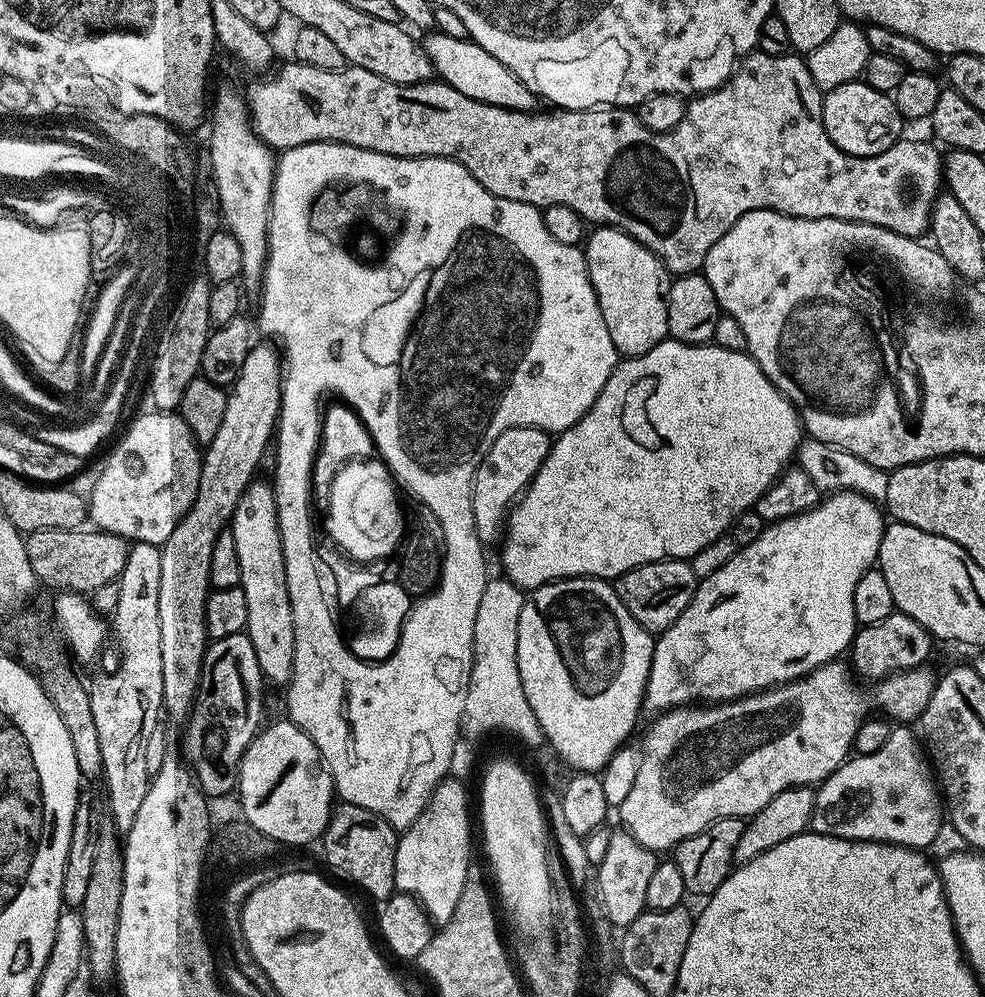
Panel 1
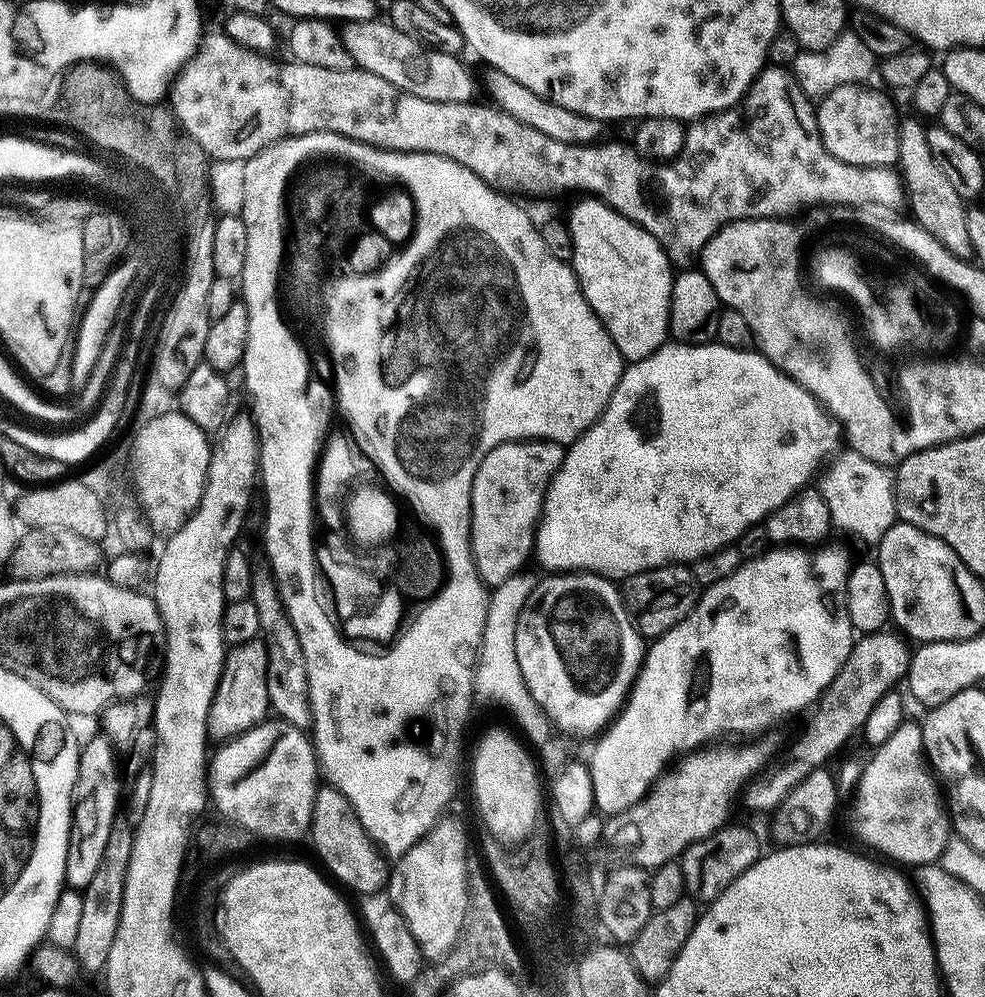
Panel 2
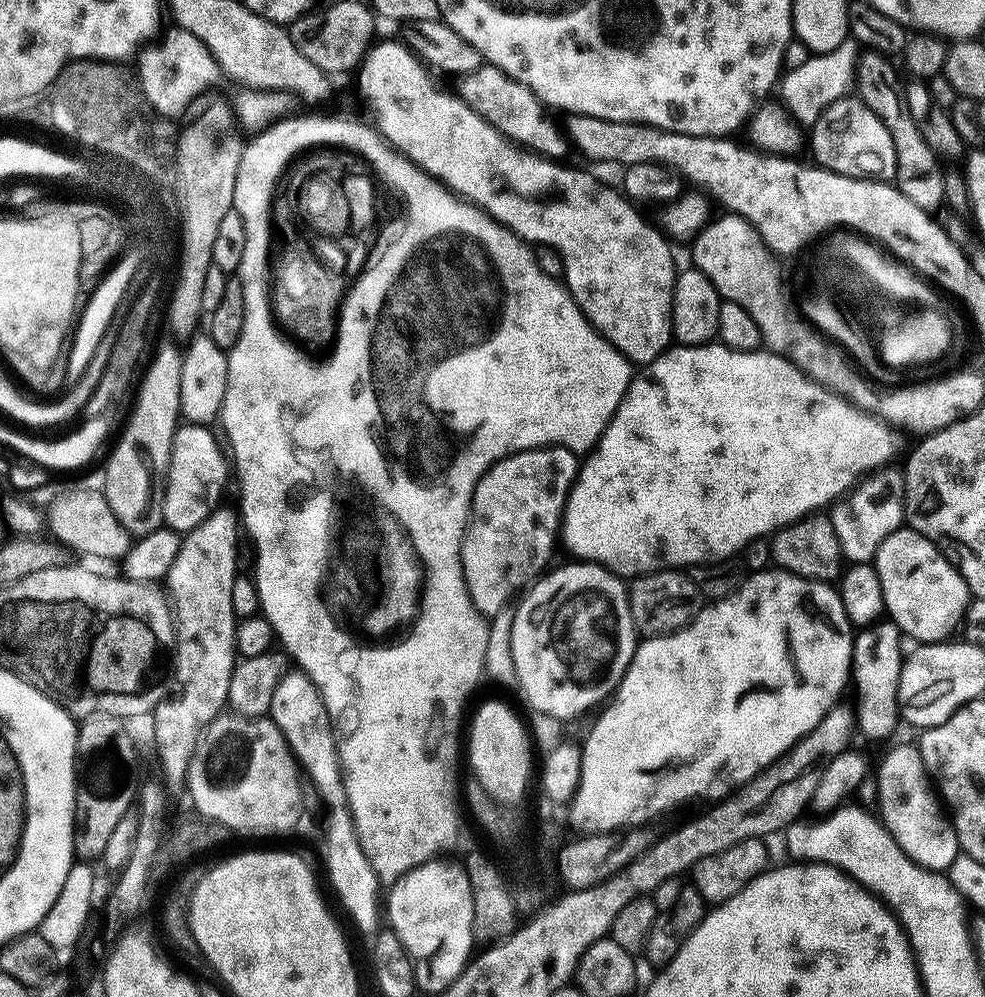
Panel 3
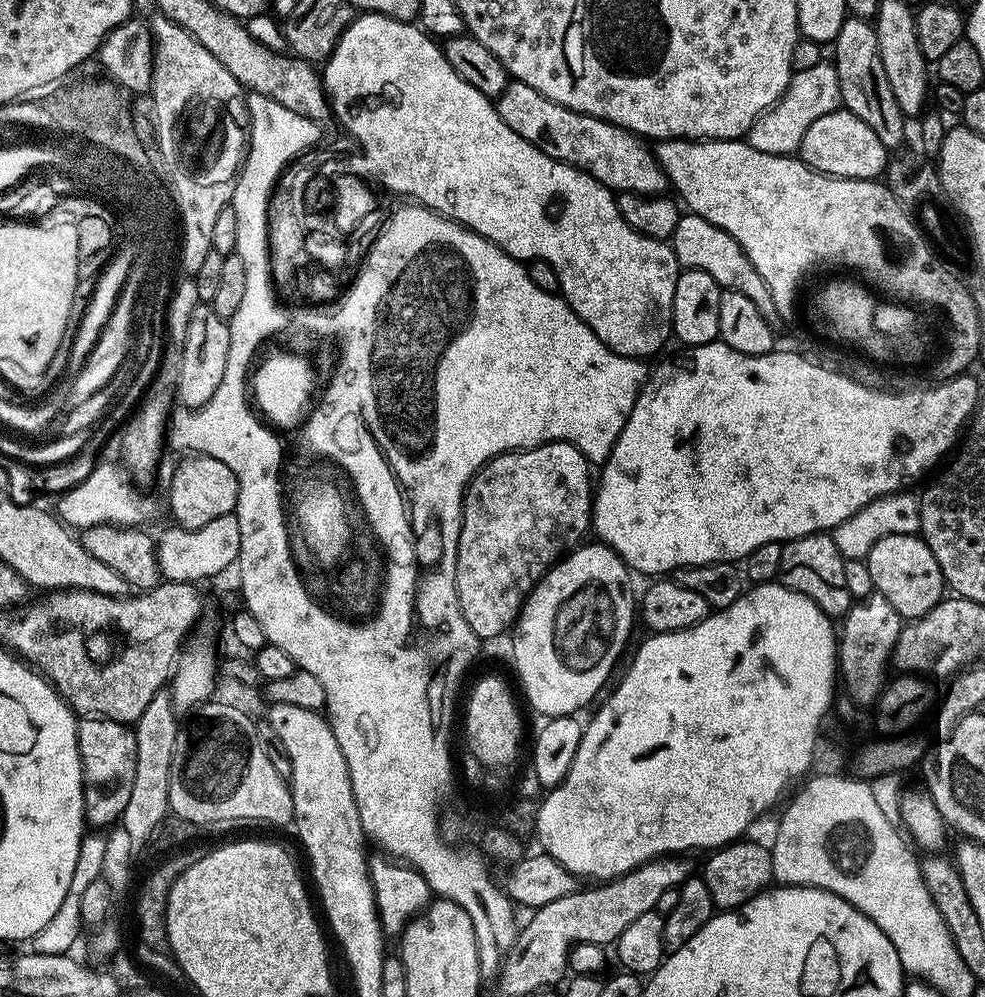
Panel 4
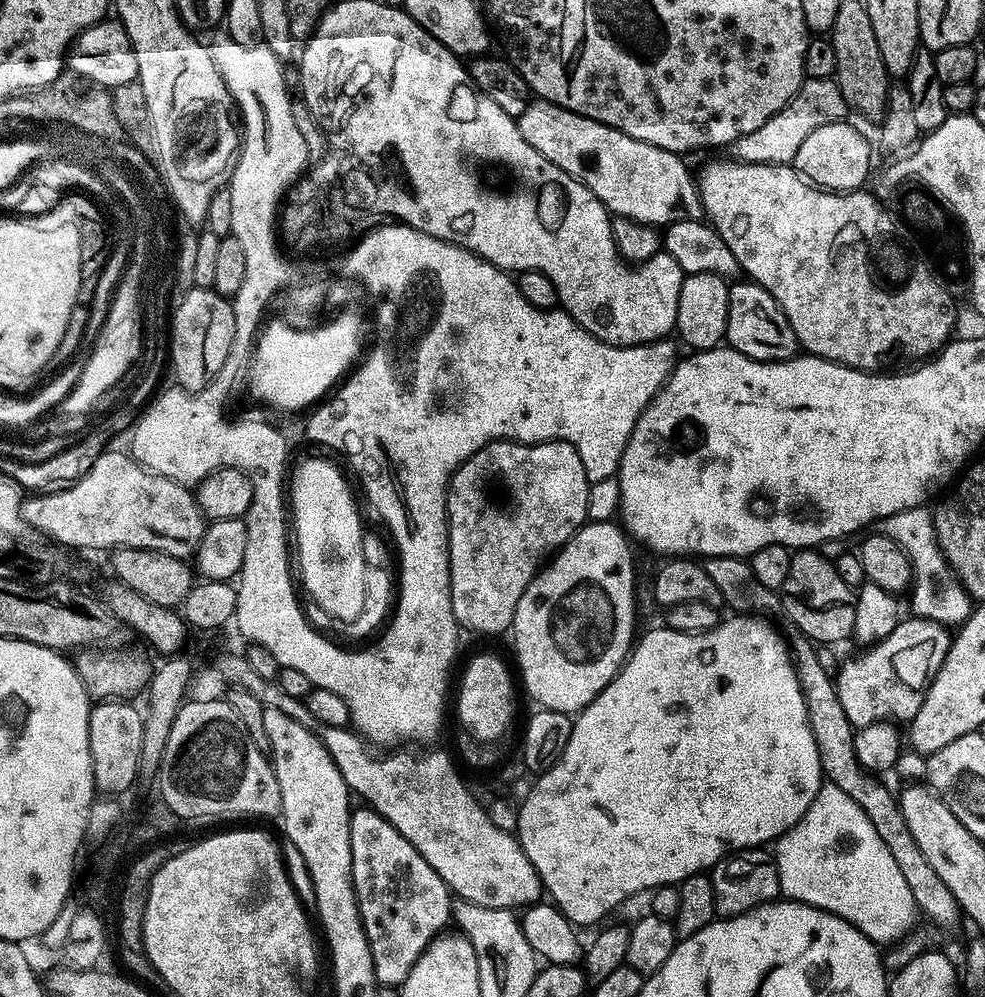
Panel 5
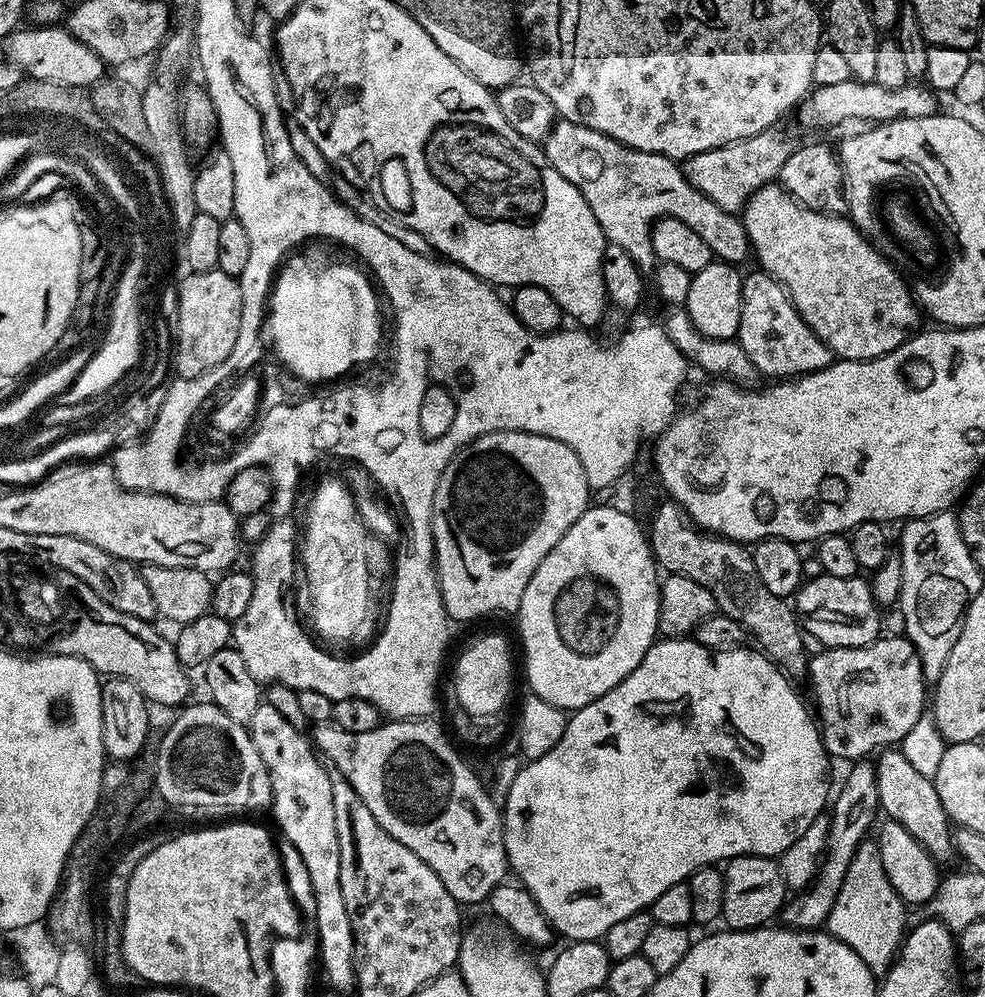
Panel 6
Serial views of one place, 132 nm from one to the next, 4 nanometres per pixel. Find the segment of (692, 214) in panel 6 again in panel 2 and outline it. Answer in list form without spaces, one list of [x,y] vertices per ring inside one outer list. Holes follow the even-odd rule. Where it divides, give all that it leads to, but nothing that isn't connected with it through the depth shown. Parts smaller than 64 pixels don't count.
[[[380,18],[353,25],[349,31],[344,37],[353,63],[365,72],[378,74],[378,78],[386,78],[386,82],[399,88],[401,93],[426,98],[430,102],[459,104],[469,103],[475,97],[472,95],[476,92],[476,80],[460,56],[431,51]]]

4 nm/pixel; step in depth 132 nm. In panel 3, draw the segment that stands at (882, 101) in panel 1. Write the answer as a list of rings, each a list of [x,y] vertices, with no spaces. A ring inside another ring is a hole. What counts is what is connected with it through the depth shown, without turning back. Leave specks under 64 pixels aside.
[[[845,94],[840,100],[835,100],[811,125],[812,132],[812,156],[821,168],[828,168],[831,172],[837,172],[843,176],[858,176],[870,180],[895,181],[896,159],[894,158],[894,142],[890,142],[890,130],[882,126],[878,114],[867,108],[859,98],[852,94]]]

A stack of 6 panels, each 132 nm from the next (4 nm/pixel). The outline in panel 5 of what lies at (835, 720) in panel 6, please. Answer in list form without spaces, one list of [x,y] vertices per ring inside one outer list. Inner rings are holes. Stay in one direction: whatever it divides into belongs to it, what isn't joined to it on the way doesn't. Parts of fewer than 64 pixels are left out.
[[[910,616],[910,619],[908,617],[901,619],[900,624],[886,638],[861,651],[864,653],[848,659],[841,666],[838,674],[835,673],[834,679],[842,710],[850,719],[852,726],[861,729],[882,720],[910,722],[922,704],[925,690],[941,668],[941,664],[951,648],[951,637],[951,633],[945,625],[934,623],[924,617]]]

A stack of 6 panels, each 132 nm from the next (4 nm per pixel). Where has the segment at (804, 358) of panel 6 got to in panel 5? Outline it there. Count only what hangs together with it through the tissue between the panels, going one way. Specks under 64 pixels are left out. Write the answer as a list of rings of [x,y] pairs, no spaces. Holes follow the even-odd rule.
[[[733,283],[728,290],[728,317],[726,318],[727,347],[746,354],[752,360],[790,360],[797,355],[796,335],[778,302],[761,284]]]

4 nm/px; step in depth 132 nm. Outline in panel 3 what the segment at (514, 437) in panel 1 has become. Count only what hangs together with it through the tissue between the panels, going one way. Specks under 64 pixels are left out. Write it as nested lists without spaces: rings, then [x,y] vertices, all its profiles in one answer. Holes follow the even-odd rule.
[[[545,446],[525,448],[498,461],[477,482],[472,495],[468,526],[464,529],[464,540],[460,543],[460,561],[472,605],[484,617],[494,617],[503,608],[509,607],[518,594],[523,593],[549,567],[548,559],[551,558],[556,544],[558,548],[558,533],[562,528],[564,506],[568,502],[568,494],[572,491],[577,475],[577,453],[559,446]]]

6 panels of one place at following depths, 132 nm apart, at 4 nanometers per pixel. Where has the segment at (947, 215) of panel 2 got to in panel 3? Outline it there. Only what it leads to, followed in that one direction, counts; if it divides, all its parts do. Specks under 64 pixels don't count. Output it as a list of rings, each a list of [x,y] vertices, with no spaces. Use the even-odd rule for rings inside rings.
[[[864,50],[857,55],[856,70],[854,75],[855,95],[869,108],[878,114],[882,126],[890,130],[890,142],[894,142],[894,158],[896,159],[896,178],[894,187],[906,194],[914,206],[925,210],[933,210],[943,205],[943,175],[941,163],[937,163],[938,153],[932,149],[922,138],[922,130],[914,122],[914,118],[908,109],[908,103],[904,101],[902,83],[896,77],[896,68],[891,64],[889,57],[882,52]]]

